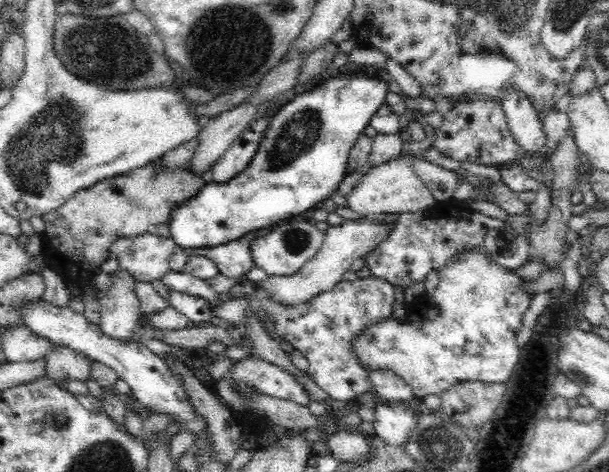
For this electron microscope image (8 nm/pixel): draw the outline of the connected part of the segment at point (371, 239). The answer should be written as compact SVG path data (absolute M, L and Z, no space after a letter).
M386 213L380 222L365 217L360 220L346 219L340 225L330 226L324 232L325 237L320 251L312 260L306 262L306 265L297 274L290 277L268 277L260 284L279 302L290 304L308 302L320 292L332 290L338 282L343 281L343 275L357 259L372 252L384 240L388 240L392 230L398 224L398 216L399 213Z

